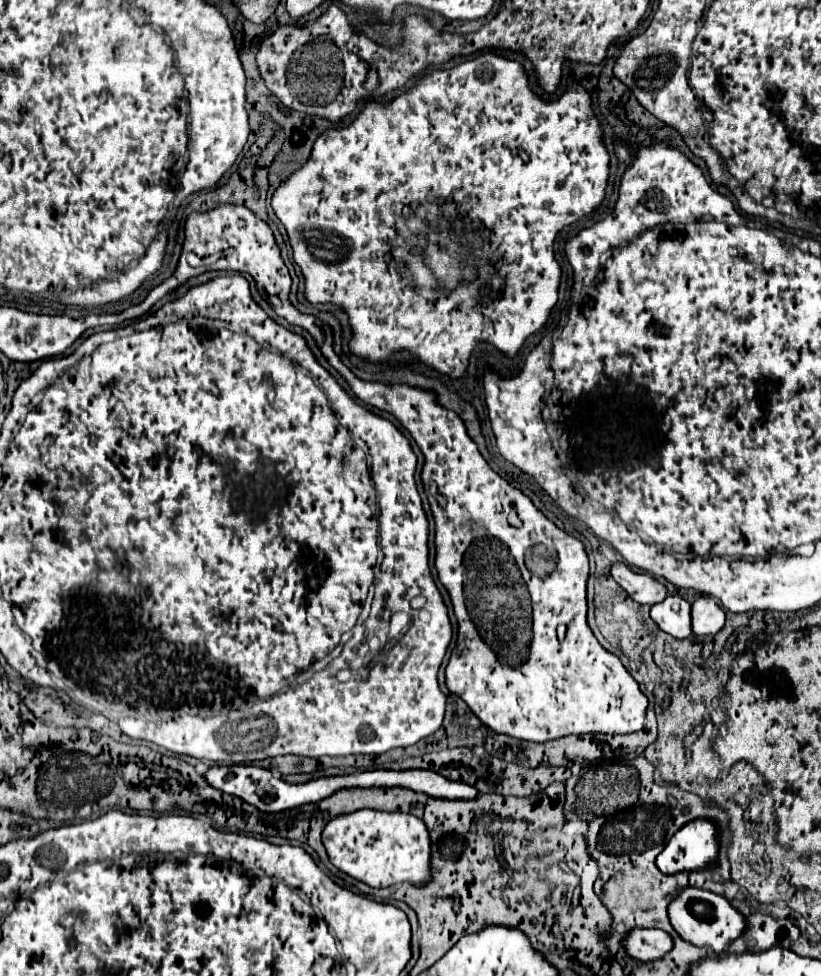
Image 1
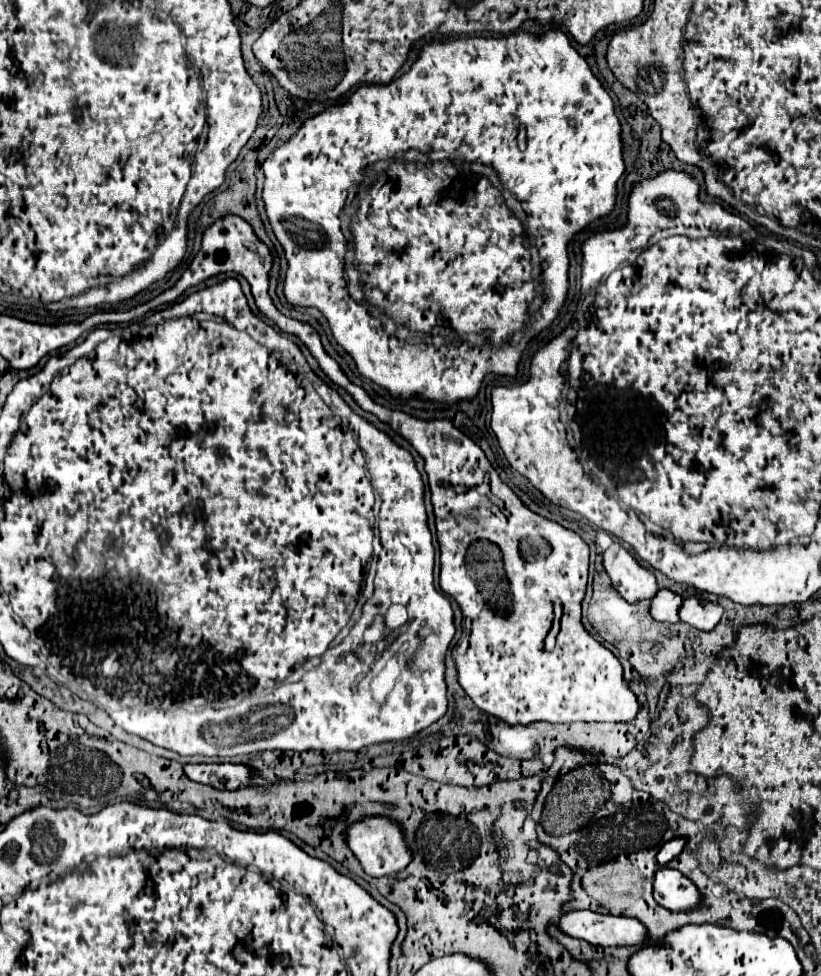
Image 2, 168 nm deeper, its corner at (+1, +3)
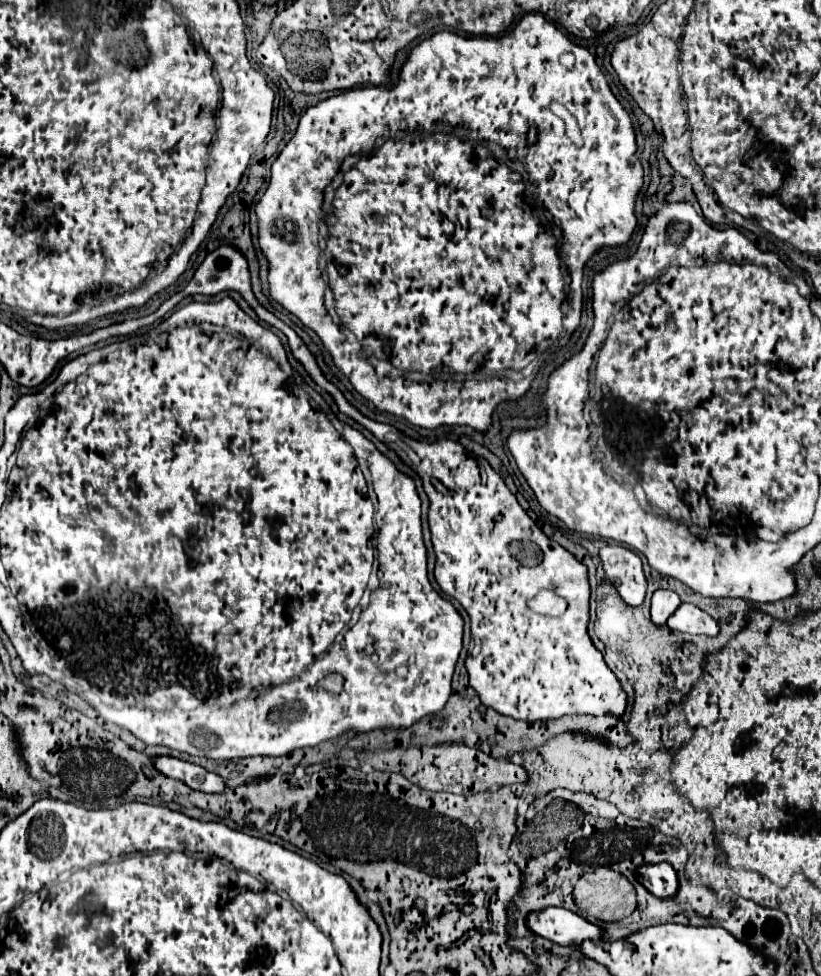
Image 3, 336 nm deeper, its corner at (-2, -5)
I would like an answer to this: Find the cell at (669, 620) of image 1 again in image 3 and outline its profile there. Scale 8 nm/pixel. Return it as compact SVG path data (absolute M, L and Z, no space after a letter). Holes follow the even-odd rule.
M658 589L652 595L652 623L656 625L666 625L668 617L680 607L680 597L674 591Z

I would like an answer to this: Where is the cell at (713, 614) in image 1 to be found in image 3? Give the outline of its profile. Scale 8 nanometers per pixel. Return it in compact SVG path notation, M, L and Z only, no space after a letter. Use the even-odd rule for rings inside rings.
M682 603L682 607L670 615L666 625L674 631L682 631L682 633L690 633L690 635L716 637L720 633L720 625L716 623L716 619L712 619L706 611L698 609L696 605L690 605L690 603Z

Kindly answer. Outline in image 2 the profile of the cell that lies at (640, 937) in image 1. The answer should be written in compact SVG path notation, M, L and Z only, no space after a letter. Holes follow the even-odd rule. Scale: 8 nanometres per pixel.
M595 911L563 913L557 921L557 927L569 937L601 947L641 945L647 939L647 929L637 919L603 915Z

